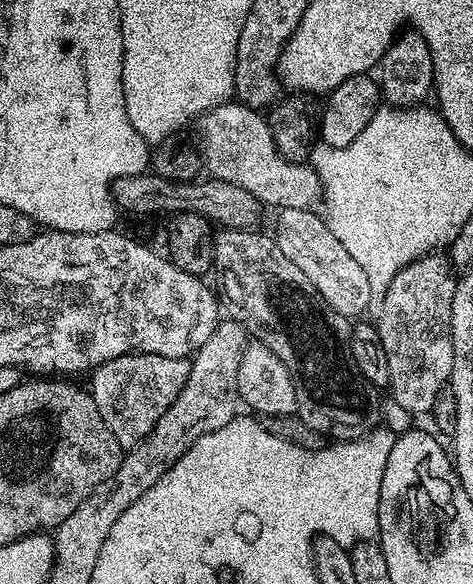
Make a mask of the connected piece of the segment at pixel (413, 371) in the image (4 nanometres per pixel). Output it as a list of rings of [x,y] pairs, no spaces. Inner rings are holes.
[[[442,252],[428,253],[409,263],[389,283],[382,301],[378,302],[381,347],[385,347],[385,359],[389,363],[389,392],[391,397],[407,413],[430,414],[437,391],[448,384],[453,371],[453,339],[451,338],[451,304],[455,294],[456,278],[451,277],[453,266]]]

